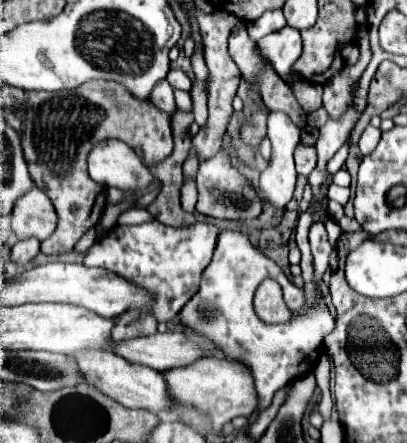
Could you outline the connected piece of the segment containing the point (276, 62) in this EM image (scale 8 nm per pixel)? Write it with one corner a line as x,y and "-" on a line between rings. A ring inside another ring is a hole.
287,25
275,33
261,37
257,41
257,45
263,51
263,55
267,57
267,61
271,61
273,69
279,73
279,77
283,81
287,81
287,83
299,81
293,71
293,63
301,55
301,35
297,29

